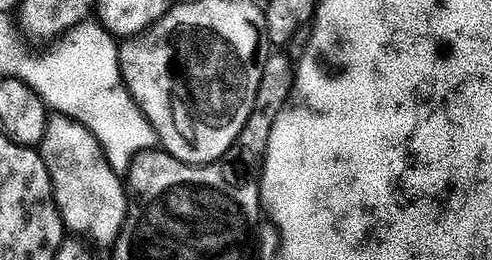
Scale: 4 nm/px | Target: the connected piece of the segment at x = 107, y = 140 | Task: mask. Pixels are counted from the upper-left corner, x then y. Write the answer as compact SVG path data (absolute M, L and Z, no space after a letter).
M85 22L64 42L52 58L26 65L22 79L36 89L53 113L69 116L90 130L117 174L127 173L141 152L157 147L158 137L124 87L117 37L99 22Z

